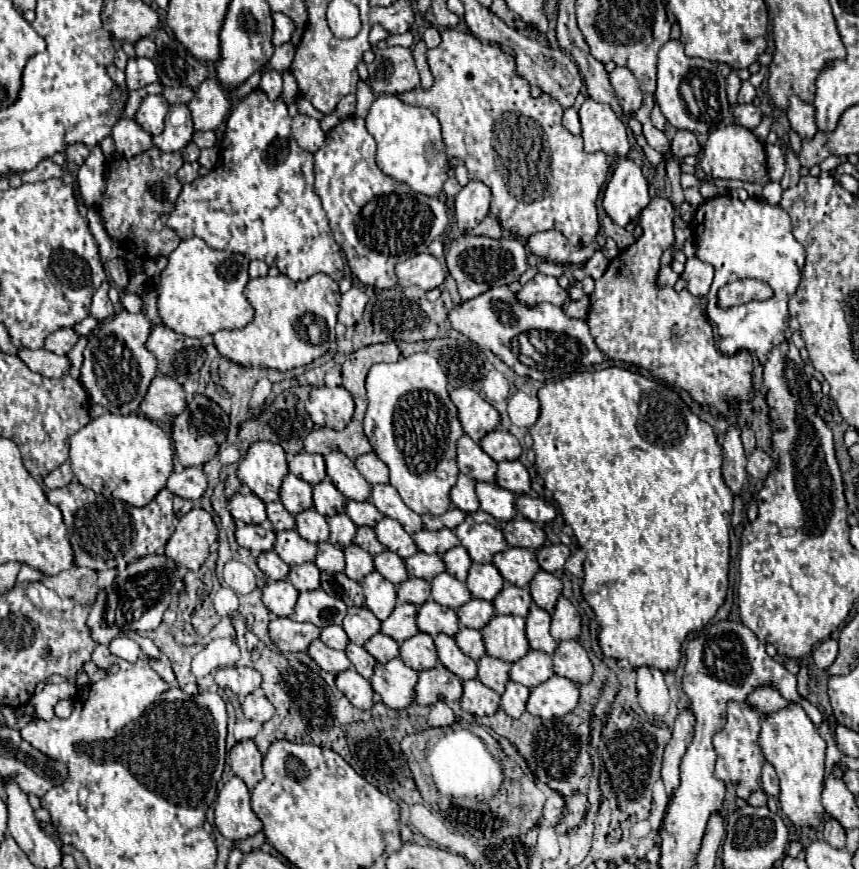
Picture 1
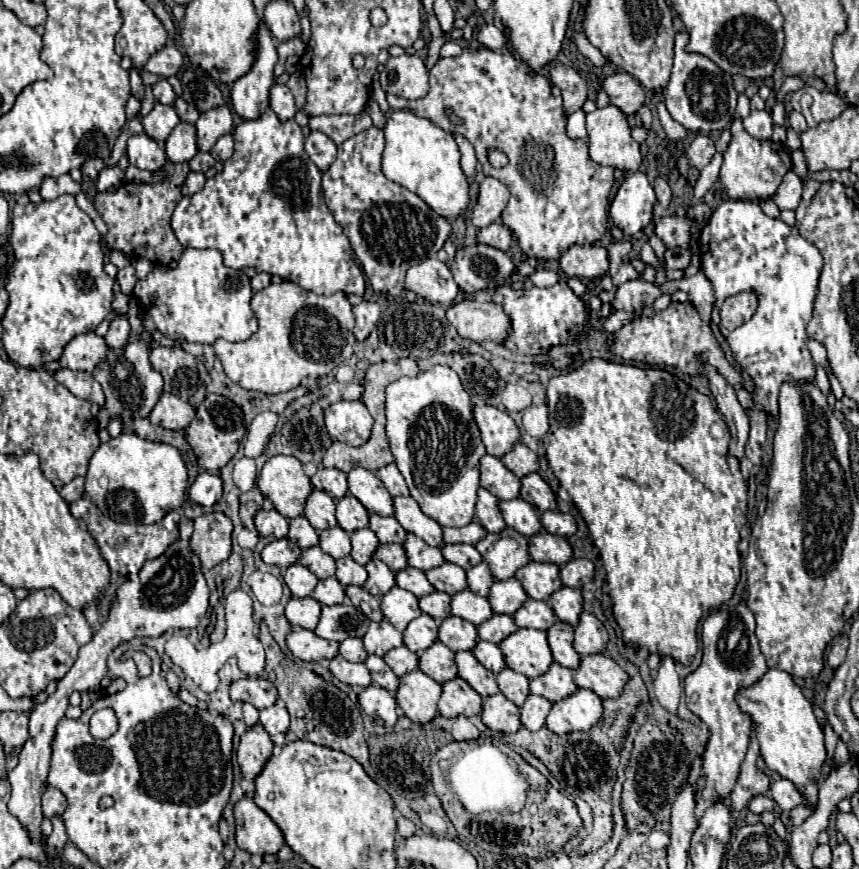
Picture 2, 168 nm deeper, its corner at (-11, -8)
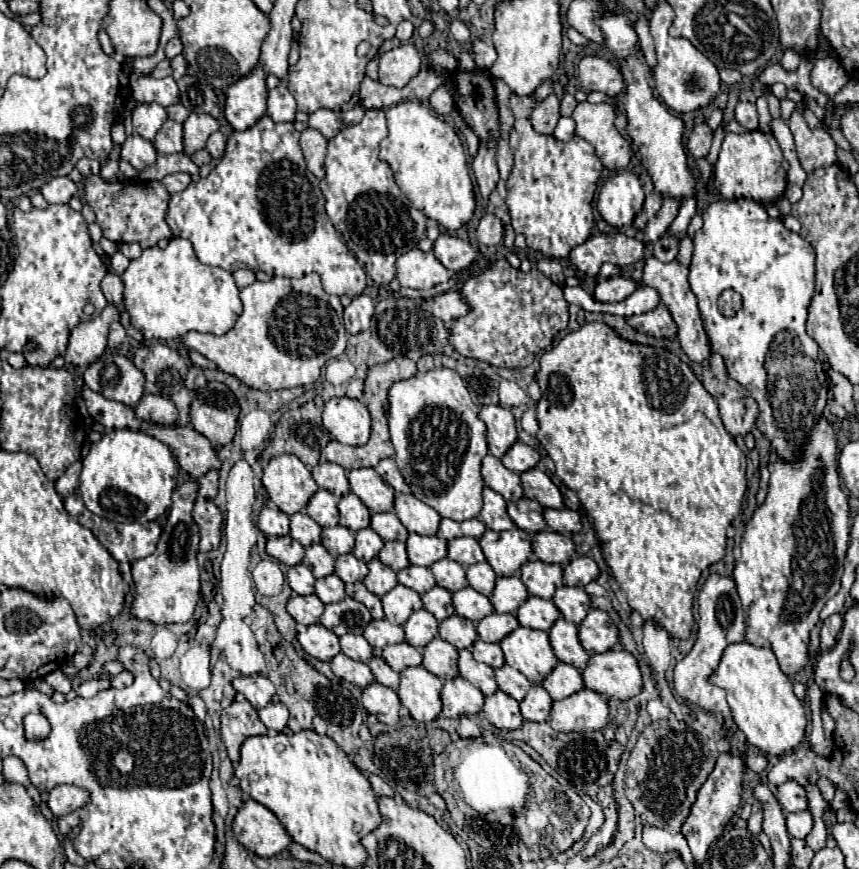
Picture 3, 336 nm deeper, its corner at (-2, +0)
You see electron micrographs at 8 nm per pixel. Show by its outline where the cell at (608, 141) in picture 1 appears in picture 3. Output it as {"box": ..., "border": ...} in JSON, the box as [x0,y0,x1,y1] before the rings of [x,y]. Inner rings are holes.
{"box":[573,102,633,170],"border":[[[581,102],[573,110],[575,134],[593,144],[599,160],[609,170],[625,170],[633,156],[629,142],[615,128],[615,110],[609,104]]]}

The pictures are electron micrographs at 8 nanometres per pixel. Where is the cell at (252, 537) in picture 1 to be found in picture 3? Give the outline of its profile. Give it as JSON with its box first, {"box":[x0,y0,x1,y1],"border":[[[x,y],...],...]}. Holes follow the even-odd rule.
{"box":[267,536,303,566],"border":[[[269,536],[267,538],[267,554],[287,566],[301,564],[303,560],[303,546],[295,542],[291,536]]]}

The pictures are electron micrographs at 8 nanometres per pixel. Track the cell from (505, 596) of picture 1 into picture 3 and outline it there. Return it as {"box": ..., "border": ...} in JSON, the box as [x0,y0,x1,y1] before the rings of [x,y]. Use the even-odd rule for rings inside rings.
{"box":[517,596,559,630],"border":[[[529,596],[527,602],[517,610],[517,620],[521,626],[525,628],[533,628],[533,630],[551,630],[551,626],[555,624],[555,620],[559,618],[559,610],[551,600],[543,600],[543,598],[535,598]]]}

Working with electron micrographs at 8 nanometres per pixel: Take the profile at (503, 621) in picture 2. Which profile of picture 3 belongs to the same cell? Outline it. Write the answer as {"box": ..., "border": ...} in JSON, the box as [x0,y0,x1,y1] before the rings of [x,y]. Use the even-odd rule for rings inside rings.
{"box":[477,614,519,644],"border":[[[489,614],[481,622],[477,622],[477,634],[483,642],[495,642],[499,644],[505,636],[509,636],[513,630],[519,628],[519,622],[513,614]]]}

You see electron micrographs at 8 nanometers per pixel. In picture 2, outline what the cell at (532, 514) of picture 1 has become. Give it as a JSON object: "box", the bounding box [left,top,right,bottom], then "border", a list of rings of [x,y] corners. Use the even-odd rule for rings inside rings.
{"box":[540,510,576,536],"border":[[[546,510],[540,514],[540,522],[546,532],[556,534],[556,536],[570,536],[576,532],[576,520],[572,514]]]}

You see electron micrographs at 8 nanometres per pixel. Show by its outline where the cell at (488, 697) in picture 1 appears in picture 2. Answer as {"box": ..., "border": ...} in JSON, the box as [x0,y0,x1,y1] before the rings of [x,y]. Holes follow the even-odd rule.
{"box":[482,692,520,732],"border":[[[502,692],[484,698],[482,702],[482,722],[490,730],[516,732],[520,728],[520,708],[512,704]]]}

